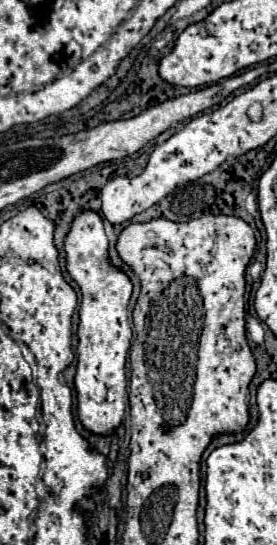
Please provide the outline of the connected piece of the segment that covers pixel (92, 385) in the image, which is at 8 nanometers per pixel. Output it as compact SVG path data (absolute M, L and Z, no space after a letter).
M86 210L76 216L72 222L70 234L66 236L66 262L70 276L78 282L82 292L80 302L80 324L78 324L78 366L76 366L76 400L78 400L78 414L82 424L96 432L96 434L110 434L124 418L124 396L126 396L126 356L132 340L132 330L128 322L128 302L132 296L132 282L130 278L110 264L108 254L108 238L104 234L102 218Z

